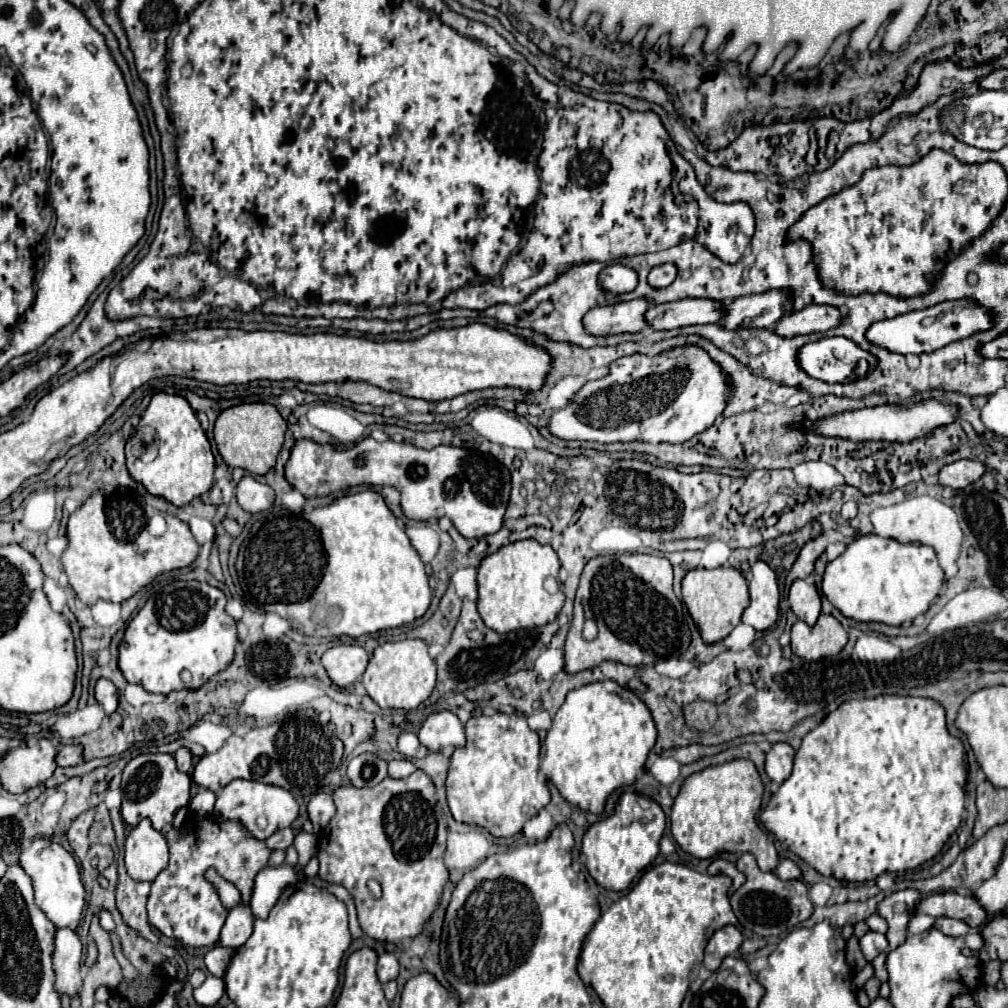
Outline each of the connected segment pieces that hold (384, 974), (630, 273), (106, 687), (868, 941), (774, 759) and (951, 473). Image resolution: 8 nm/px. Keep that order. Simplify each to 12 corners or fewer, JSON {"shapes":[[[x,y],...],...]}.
{"shapes":[[[385,952],[377,962],[381,984],[395,980],[399,962],[393,952]],[[609,264],[599,282],[613,294],[631,292],[637,274],[625,264]],[[99,678],[95,698],[107,714],[117,710],[117,688]],[[869,932],[859,940],[861,952],[871,962],[889,950],[885,934]],[[775,742],[765,754],[767,776],[777,784],[793,770],[795,750]],[[957,460],[939,472],[939,484],[959,490],[989,468],[977,460]]]}

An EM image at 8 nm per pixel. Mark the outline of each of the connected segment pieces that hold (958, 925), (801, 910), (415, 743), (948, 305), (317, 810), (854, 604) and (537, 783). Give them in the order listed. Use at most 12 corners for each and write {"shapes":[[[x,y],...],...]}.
{"shapes":[[[935,918],[933,924],[947,936],[965,936],[971,928],[963,920]],[[751,854],[733,892],[739,922],[779,936],[813,914],[803,880],[761,872]],[[403,732],[397,750],[405,758],[423,758],[429,754],[417,734]],[[973,300],[875,322],[867,338],[923,354],[991,326]],[[315,794],[307,806],[319,832],[335,814],[329,794]],[[859,534],[821,590],[847,618],[899,626],[943,584],[931,546]],[[521,712],[465,724],[447,774],[457,822],[515,836],[549,804]]]}

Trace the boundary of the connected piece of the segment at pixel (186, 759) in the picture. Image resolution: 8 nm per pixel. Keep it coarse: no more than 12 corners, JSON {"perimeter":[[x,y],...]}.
{"perimeter":[[179,748],[175,760],[181,772],[191,772],[193,754],[189,748]]}

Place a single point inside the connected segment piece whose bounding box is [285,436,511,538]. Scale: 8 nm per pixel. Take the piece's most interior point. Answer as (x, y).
(471, 488)

